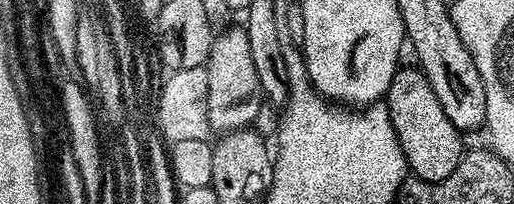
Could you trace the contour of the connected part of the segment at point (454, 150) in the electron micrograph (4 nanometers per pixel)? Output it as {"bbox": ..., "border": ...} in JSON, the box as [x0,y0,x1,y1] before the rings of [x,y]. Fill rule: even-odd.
{"bbox":[384,67,464,184],"border":[[[399,67],[385,94],[384,103],[390,115],[392,130],[396,130],[398,135],[400,150],[406,159],[407,169],[417,179],[427,180],[433,184],[438,184],[444,178],[448,178],[448,174],[456,170],[462,157],[464,136],[456,126],[452,126],[448,114],[444,114],[444,109],[440,106],[421,68]]]}

